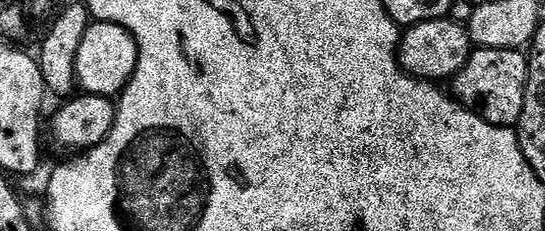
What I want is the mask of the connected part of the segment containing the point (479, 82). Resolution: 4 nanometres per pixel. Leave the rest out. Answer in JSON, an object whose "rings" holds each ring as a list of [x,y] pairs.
{"rings":[[[477,48],[470,51],[469,61],[462,72],[452,77],[451,95],[464,108],[500,128],[513,128],[523,114],[523,98],[529,77],[529,62],[521,50],[491,50]]]}

